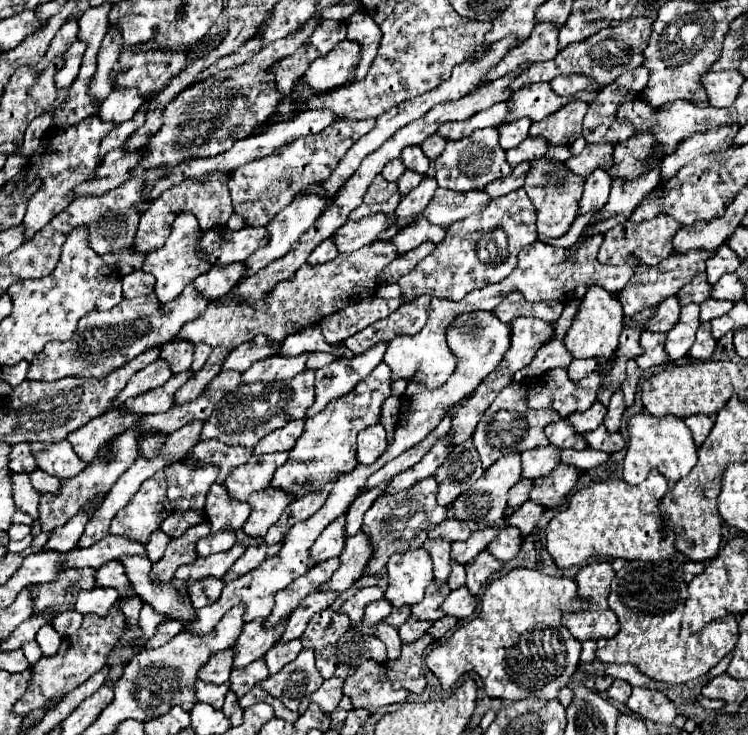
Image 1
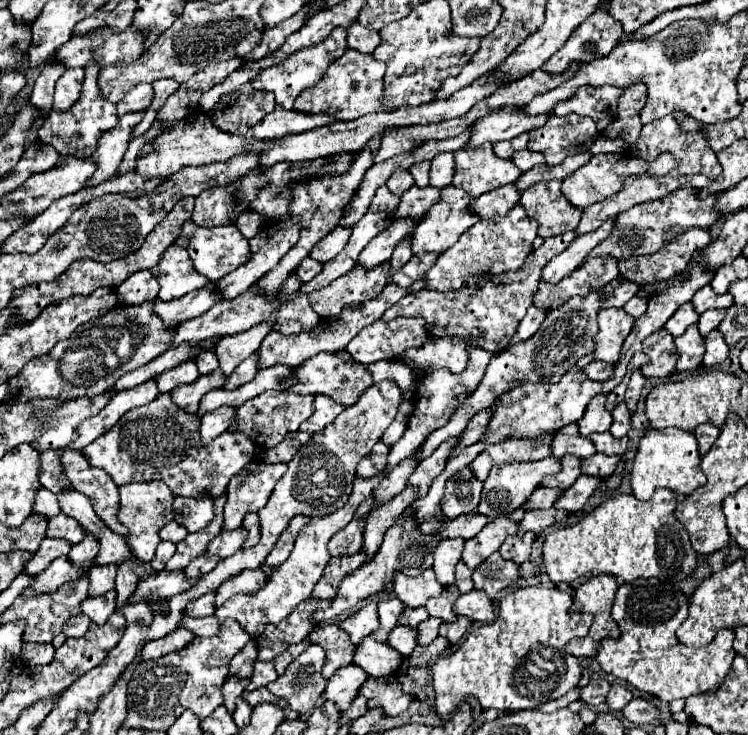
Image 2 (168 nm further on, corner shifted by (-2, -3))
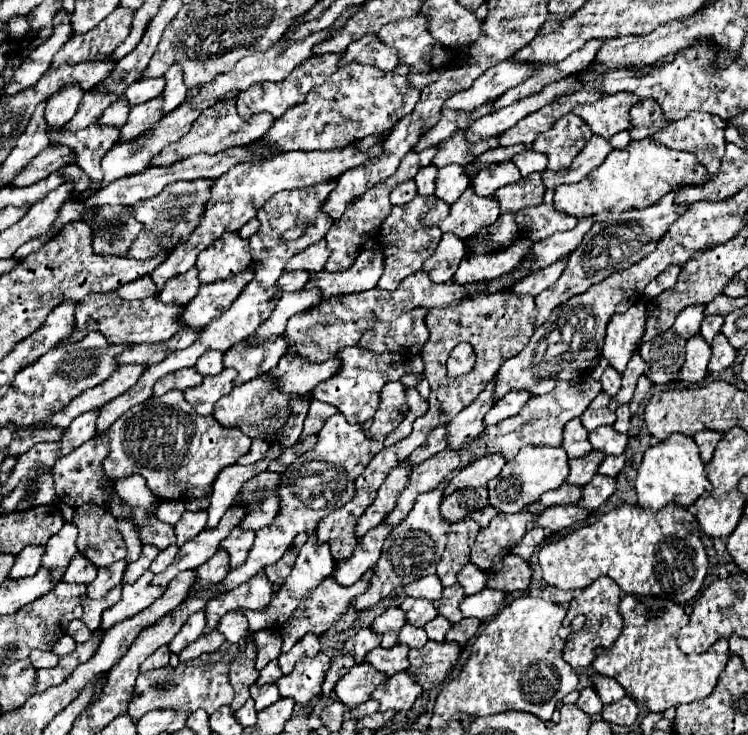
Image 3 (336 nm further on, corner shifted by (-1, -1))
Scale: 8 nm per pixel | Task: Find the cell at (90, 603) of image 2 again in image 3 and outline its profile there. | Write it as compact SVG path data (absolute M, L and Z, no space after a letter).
M116 586L116 588L112 588L104 598L100 598L100 600L90 600L90 598L88 598L86 604L82 604L82 606L84 606L82 622L84 622L90 630L100 628L102 612L120 600L120 592L122 592L122 586Z

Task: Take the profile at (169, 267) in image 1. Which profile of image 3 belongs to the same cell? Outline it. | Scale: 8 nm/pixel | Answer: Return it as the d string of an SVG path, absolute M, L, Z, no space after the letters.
M190 268L188 272L170 278L164 284L158 298L164 304L188 304L192 300L192 296L198 292L198 288L200 288L198 272L196 272L196 268Z

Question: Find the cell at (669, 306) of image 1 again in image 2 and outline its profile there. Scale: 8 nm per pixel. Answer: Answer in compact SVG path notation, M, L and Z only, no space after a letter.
M683 304L669 320L667 320L667 330L673 334L673 338L681 336L691 324L695 324L699 320L699 314L693 310L693 304Z

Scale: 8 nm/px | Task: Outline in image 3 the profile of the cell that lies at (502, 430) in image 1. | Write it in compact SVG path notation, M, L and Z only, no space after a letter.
M500 452L482 456L480 460L470 464L466 470L456 474L454 480L450 480L450 484L446 486L444 494L450 494L458 488L482 488L488 484L488 480L492 480L502 472L504 464L506 464L506 458Z

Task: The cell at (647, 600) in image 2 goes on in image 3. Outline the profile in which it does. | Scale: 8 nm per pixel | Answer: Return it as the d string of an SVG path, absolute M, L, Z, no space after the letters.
M626 594L620 600L620 614L624 618L622 634L612 648L600 648L592 662L598 674L618 680L624 690L644 702L650 712L664 712L670 706L690 704L712 694L730 656L728 638L718 640L718 644L712 644L706 652L686 654L678 646L678 640L682 640L679 631L689 623L689 617L680 604L660 596Z

